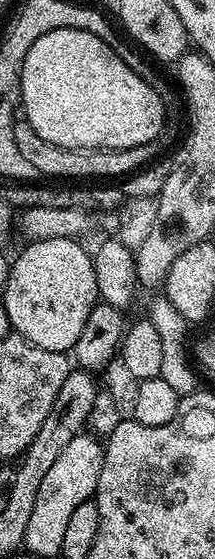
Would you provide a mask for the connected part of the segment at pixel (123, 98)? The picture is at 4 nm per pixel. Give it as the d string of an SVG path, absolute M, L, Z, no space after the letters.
M55 29L41 35L39 41L27 49L27 61L21 66L20 106L24 122L29 123L43 141L70 147L73 151L114 151L154 142L165 127L165 103L163 96L155 93L135 69L125 64L107 41L84 29Z

